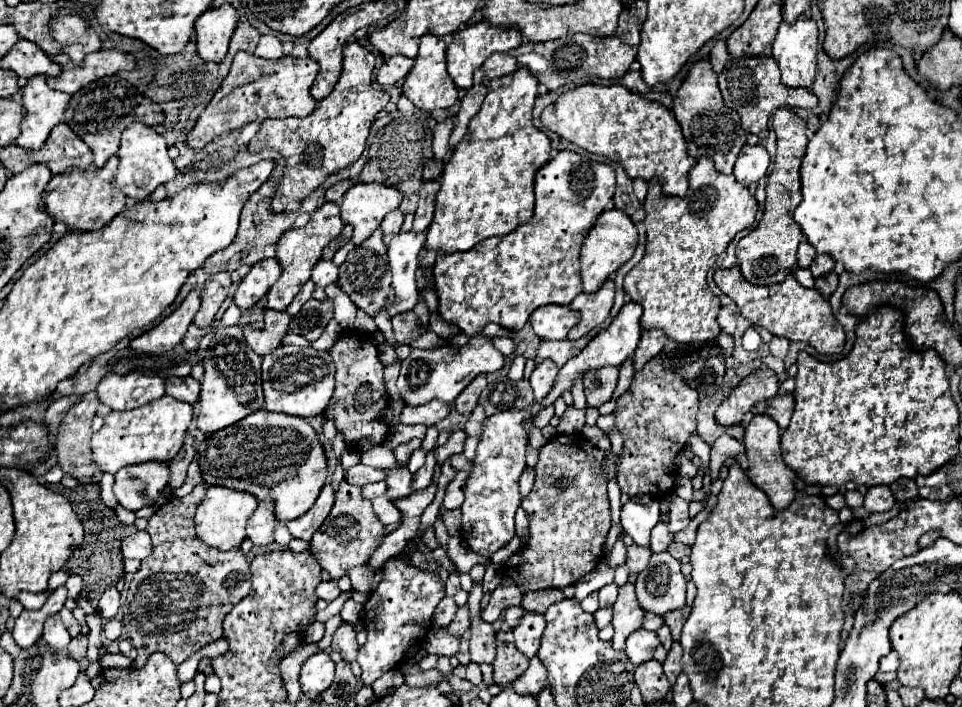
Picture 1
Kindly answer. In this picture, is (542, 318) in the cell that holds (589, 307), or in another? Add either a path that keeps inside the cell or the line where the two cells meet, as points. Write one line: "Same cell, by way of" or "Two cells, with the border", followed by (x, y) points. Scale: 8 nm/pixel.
Two cells, with the border (567, 338), (568, 332), (576, 324), (580, 323), (581, 318), (579, 311), (571, 309), (569, 306)

